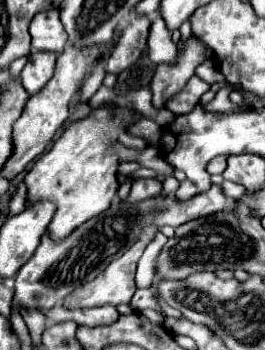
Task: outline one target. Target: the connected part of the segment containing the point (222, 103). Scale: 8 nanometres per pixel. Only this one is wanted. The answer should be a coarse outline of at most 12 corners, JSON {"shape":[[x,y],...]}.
{"shape":[[225,85],[203,105],[207,111],[237,113],[237,105],[229,103],[231,87]]}

